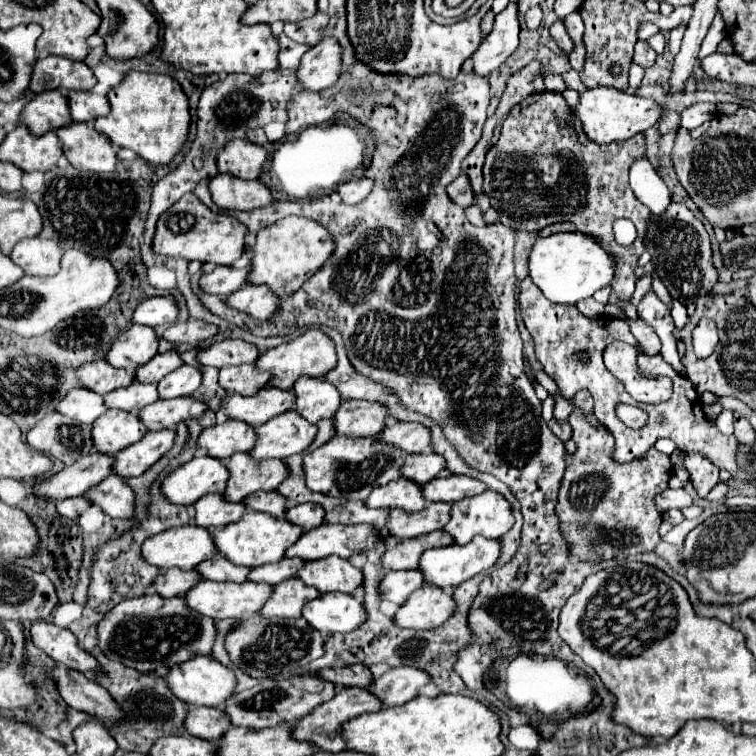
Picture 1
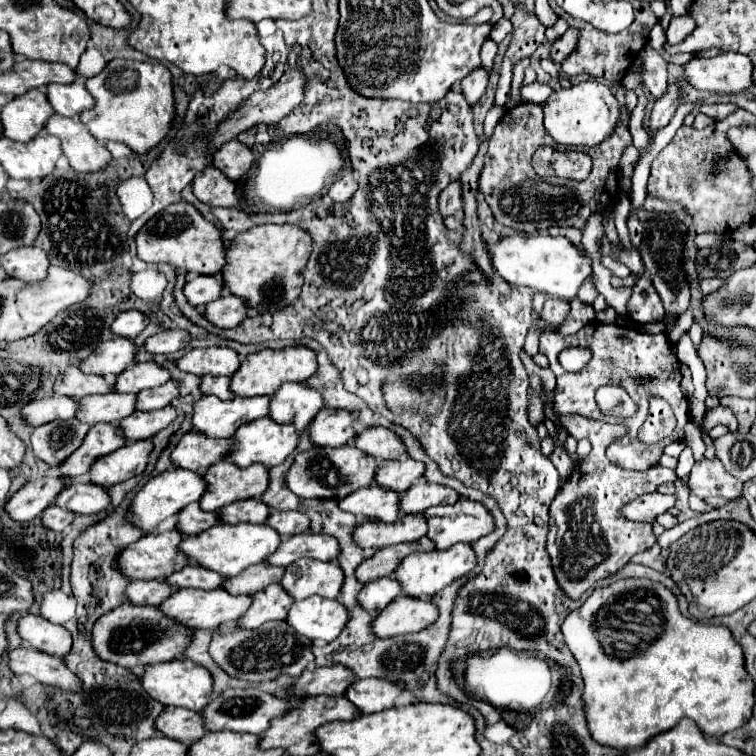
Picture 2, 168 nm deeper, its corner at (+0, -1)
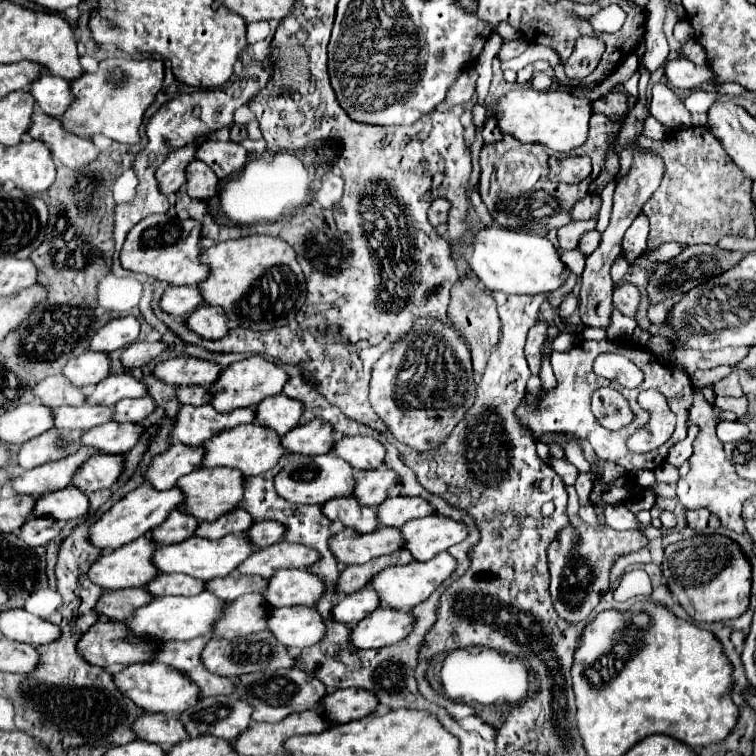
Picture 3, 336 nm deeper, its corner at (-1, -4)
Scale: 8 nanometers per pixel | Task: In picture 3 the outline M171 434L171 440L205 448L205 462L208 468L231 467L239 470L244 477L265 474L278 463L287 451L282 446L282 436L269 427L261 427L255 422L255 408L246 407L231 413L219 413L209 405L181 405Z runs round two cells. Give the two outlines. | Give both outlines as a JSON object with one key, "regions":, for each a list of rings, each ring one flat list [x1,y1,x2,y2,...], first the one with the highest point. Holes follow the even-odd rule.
{"regions":[[[181,405,171,434,171,440,191,445,202,446,219,432,236,427,239,424,255,423,255,408,246,407,231,413,219,413,209,405]],[[257,422,239,424,219,432,209,442,202,443,202,446,206,451,203,466,208,468,231,467,239,470,246,478,265,474,265,471,275,467,282,455,287,453,282,446,282,436,278,435,277,431,270,430,269,427,257,425]]]}

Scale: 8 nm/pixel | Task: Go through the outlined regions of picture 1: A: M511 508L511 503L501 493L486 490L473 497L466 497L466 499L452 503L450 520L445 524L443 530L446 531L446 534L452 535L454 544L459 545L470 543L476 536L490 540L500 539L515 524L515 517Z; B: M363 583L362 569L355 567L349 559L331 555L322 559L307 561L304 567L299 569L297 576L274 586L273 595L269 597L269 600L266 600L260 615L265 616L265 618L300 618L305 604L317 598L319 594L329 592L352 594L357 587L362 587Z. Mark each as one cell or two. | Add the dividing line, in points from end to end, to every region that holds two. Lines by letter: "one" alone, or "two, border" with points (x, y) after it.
A: one
B: two, border (297, 576), (302, 582), (314, 586), (320, 593)

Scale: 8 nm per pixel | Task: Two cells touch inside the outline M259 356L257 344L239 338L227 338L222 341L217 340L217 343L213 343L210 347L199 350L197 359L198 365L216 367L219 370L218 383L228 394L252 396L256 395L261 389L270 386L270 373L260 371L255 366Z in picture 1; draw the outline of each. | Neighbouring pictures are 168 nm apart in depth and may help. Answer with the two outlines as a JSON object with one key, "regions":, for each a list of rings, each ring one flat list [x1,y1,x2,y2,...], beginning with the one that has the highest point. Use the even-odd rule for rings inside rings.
{"regions":[[[227,338,217,340,210,347,199,350,198,365,216,367,240,366,241,364,255,364,260,352,257,344,249,343,244,339]],[[241,364,222,367,218,383,228,394,252,396,270,386,270,378,269,372,258,370,255,364]]]}

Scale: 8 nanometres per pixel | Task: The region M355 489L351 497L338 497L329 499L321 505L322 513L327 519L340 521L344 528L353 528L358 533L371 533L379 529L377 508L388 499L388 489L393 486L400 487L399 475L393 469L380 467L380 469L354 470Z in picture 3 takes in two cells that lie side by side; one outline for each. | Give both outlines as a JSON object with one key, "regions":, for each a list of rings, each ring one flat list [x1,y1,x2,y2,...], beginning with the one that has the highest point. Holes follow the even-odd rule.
{"regions":[[[380,467,380,469,354,470,355,489,353,498,358,499,363,505,379,508,379,505,388,499,388,489,393,486,400,487,399,475,393,469]],[[353,496,329,499,321,507,327,519,340,521,344,528,353,528,358,533,379,529,377,508,363,505]]]}

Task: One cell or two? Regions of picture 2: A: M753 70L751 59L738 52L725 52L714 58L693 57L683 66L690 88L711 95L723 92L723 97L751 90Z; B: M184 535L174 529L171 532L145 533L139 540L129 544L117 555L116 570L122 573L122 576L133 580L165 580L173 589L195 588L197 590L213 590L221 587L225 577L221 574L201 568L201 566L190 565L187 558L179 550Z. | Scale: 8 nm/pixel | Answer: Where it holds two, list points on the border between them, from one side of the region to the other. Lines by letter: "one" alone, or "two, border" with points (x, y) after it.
A: one
B: two, border (188, 564), (179, 571), (175, 571), (163, 578)

